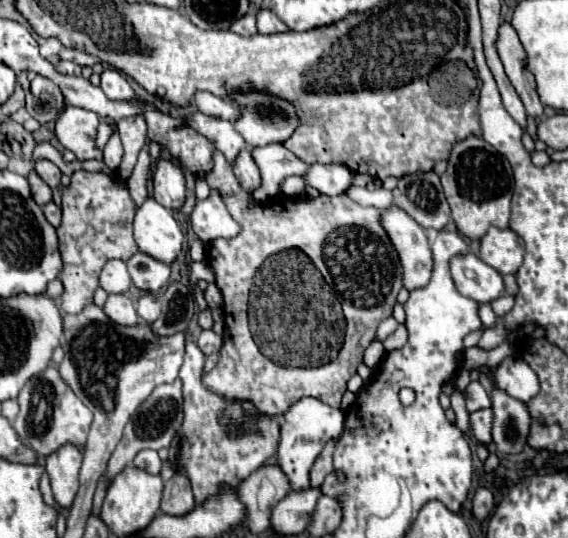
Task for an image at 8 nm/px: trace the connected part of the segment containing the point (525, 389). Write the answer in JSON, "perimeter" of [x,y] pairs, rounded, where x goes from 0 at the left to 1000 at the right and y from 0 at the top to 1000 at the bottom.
{"perimeter":[[[896,662],[871,691],[871,721],[893,729],[900,740],[928,747],[949,729],[949,706],[917,665]]]}

